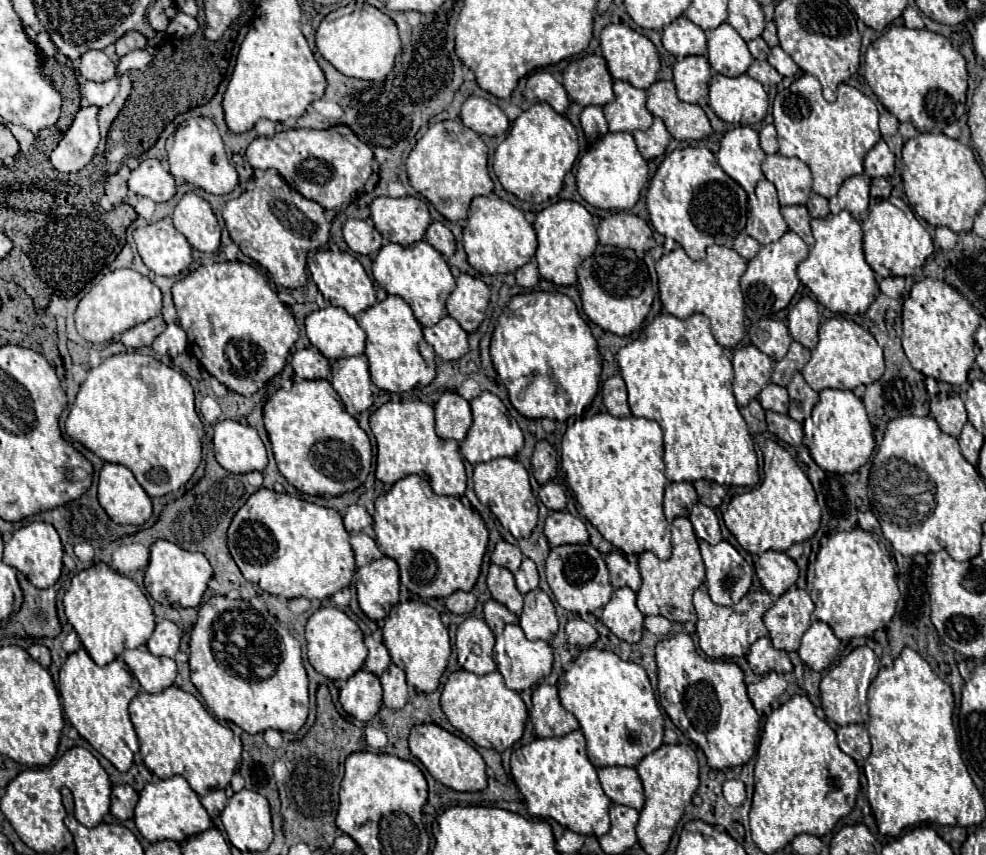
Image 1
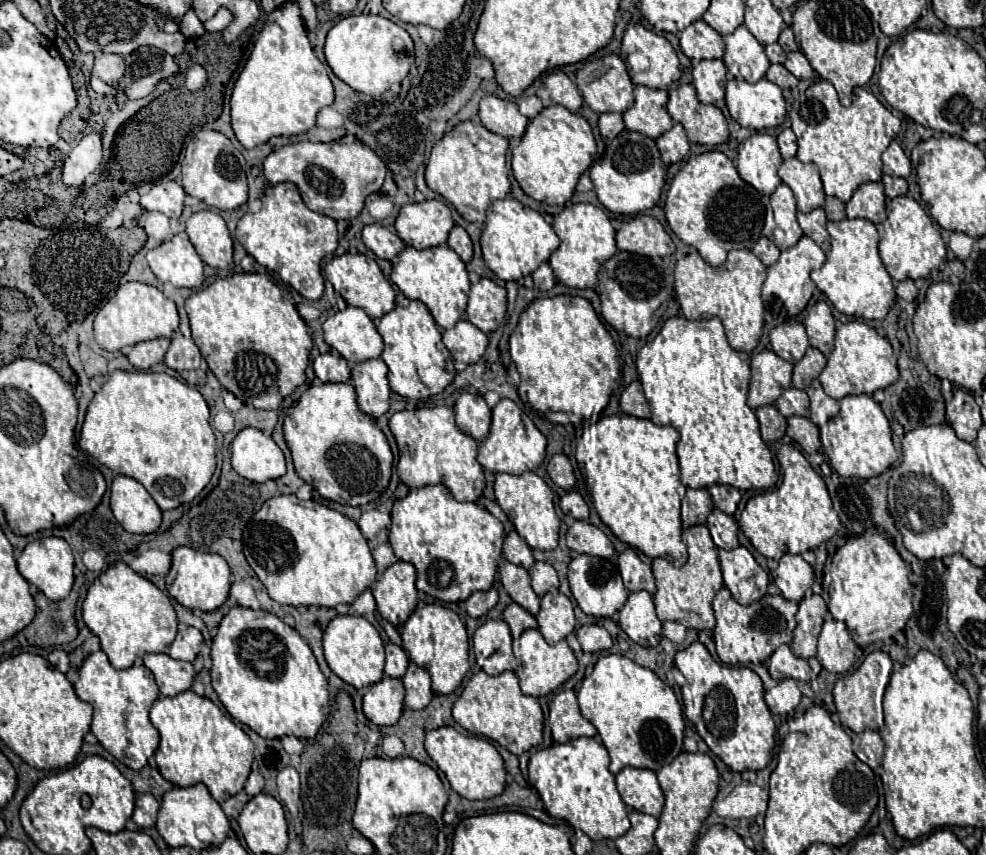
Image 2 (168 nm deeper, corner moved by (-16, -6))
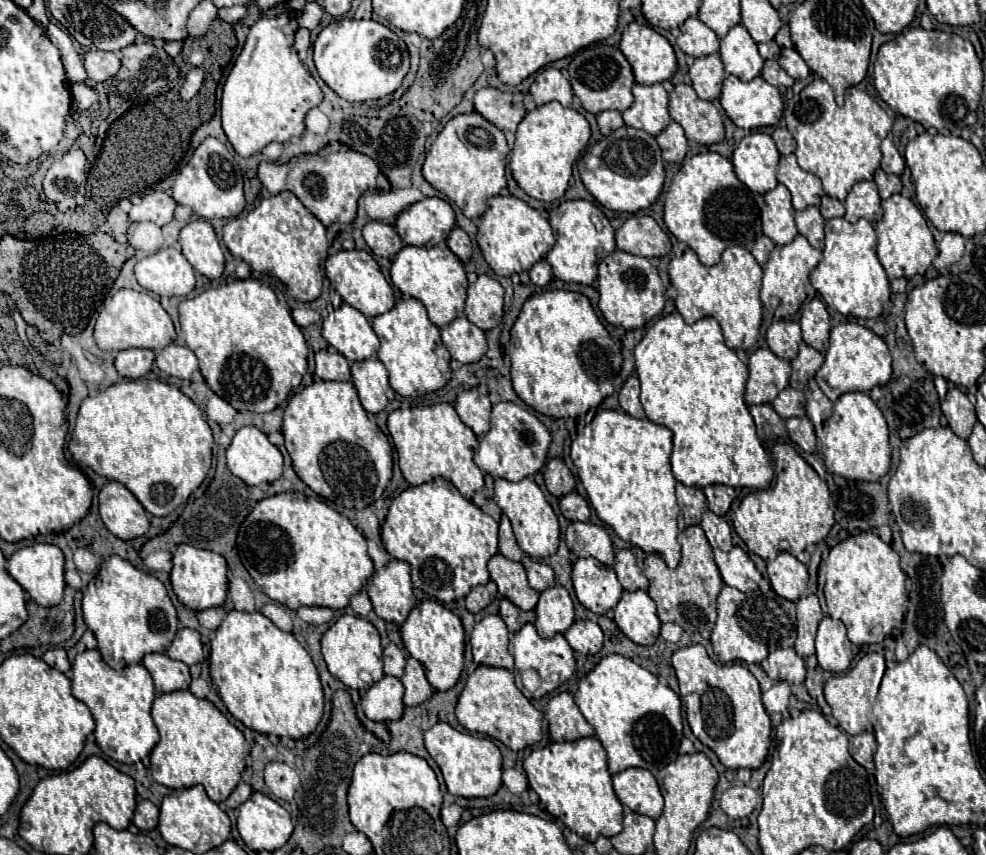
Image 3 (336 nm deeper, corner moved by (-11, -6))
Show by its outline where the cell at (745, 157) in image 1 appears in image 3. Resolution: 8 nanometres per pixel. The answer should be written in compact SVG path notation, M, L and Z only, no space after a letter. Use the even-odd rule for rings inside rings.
M753 132L753 134L745 136L739 142L739 146L735 148L731 162L735 166L735 174L739 176L739 180L743 184L747 184L747 188L751 188L751 192L765 194L777 186L775 174L777 174L777 164L779 164L779 152L777 152L777 146L769 134Z

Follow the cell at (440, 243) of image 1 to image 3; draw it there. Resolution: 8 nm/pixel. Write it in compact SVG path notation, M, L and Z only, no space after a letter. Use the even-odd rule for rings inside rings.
M455 226L449 234L449 240L447 240L447 246L451 248L451 252L465 264L469 262L471 258L471 240L467 236L467 232L463 232L459 226Z

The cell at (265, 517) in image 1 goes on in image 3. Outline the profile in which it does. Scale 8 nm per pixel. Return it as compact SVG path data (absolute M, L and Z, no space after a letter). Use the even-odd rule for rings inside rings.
M283 492L261 500L241 524L237 548L243 566L263 588L263 594L289 610L297 610L301 606L327 606L331 610L341 610L349 606L351 596L355 596L373 574L373 562L367 556L367 542L363 534L325 502L301 492Z

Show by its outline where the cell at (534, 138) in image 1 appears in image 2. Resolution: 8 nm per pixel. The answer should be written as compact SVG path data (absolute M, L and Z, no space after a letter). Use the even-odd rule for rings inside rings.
M548 106L530 120L522 142L512 150L512 174L530 198L562 206L572 198L578 178L592 166L594 156L596 140L590 124L564 106Z

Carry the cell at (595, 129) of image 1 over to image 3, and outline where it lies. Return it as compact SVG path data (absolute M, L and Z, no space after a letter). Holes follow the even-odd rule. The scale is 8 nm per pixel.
M601 112L601 114L597 114L597 124L599 124L601 134L609 136L613 130L623 126L621 112Z

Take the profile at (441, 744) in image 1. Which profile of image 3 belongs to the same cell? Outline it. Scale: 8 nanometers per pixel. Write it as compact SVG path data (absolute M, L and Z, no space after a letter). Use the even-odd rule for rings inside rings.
M437 722L425 732L425 746L443 772L447 790L463 798L493 796L501 786L501 750L483 736L457 732L445 722Z

